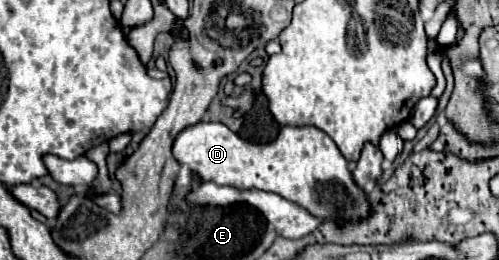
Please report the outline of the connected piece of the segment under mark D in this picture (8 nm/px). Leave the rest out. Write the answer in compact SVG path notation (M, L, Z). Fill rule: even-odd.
M200 121L178 133L172 155L204 181L232 185L236 189L272 191L322 219L364 219L370 211L366 195L354 183L336 143L316 127L282 127L274 143L256 145L240 139L222 123Z

